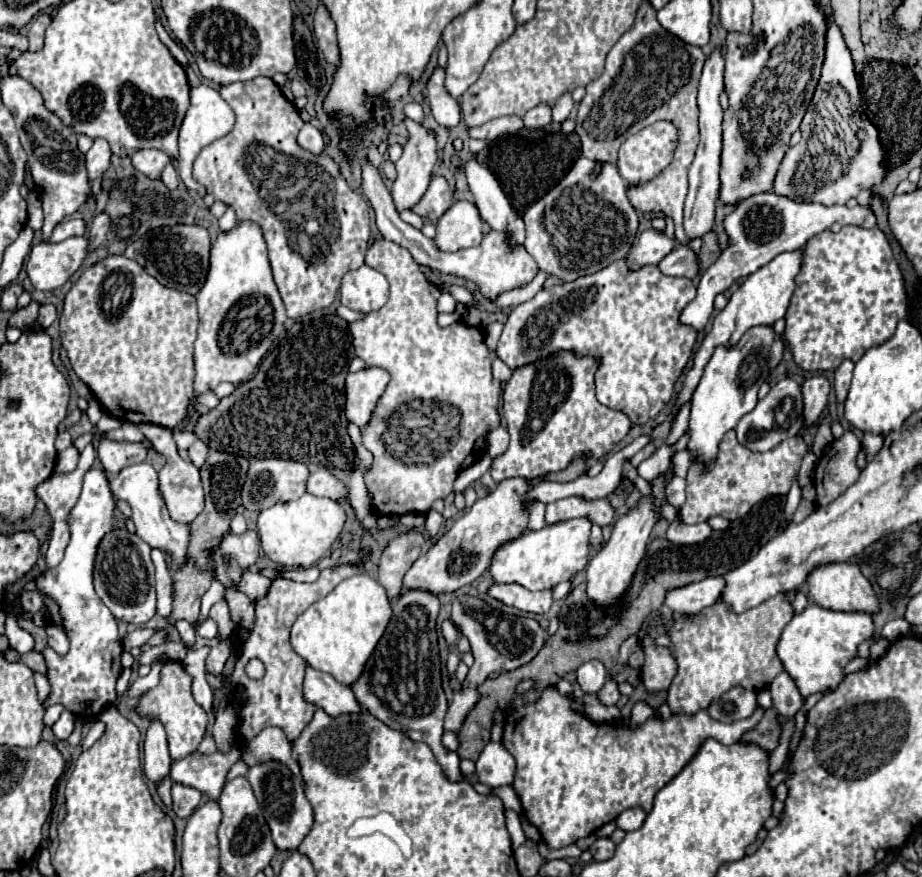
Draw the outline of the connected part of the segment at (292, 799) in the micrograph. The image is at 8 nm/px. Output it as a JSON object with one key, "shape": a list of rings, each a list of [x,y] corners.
{"shape":[[[268,760],[268,762],[262,762],[262,764],[248,768],[246,780],[250,782],[254,796],[264,810],[266,822],[272,830],[274,844],[282,850],[296,850],[298,844],[304,840],[304,836],[310,832],[312,822],[314,822],[312,806],[304,796],[300,780],[278,760]]]}

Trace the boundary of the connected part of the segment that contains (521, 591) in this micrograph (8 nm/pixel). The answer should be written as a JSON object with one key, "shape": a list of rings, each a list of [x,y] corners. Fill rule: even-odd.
{"shape":[[[494,584],[488,594],[492,598],[504,602],[506,606],[514,606],[518,610],[534,612],[534,614],[544,614],[552,606],[552,592],[550,590],[532,592],[520,584]]]}

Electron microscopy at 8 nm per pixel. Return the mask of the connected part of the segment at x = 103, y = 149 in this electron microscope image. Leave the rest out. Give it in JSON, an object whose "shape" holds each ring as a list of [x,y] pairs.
{"shape":[[[96,138],[94,146],[86,152],[86,170],[88,170],[90,180],[102,178],[102,174],[110,166],[110,156],[112,156],[112,152],[110,152],[108,142],[104,138]]]}

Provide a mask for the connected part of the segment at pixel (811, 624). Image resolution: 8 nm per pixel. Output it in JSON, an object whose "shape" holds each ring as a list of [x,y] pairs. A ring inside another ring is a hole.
{"shape":[[[808,604],[802,612],[786,624],[778,640],[778,656],[786,672],[796,682],[800,694],[806,698],[814,692],[836,688],[844,680],[844,666],[856,658],[858,644],[874,636],[872,616],[864,612],[836,612]]]}

